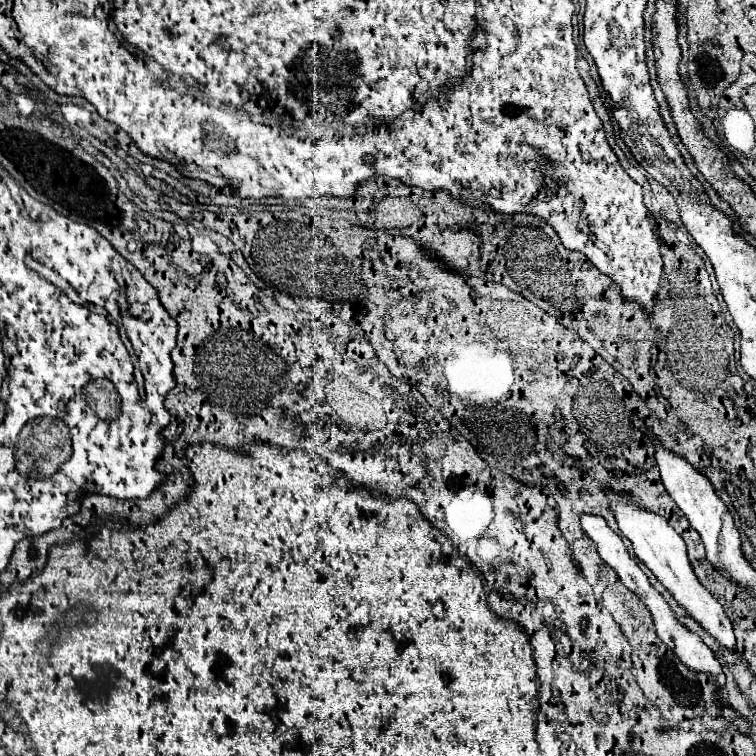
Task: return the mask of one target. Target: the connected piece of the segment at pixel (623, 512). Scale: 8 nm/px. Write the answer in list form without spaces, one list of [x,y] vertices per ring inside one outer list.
[[[606,491],[606,499],[612,505],[614,517],[618,521],[618,527],[622,535],[626,535],[634,547],[636,557],[656,575],[656,579],[670,591],[670,595],[676,599],[680,607],[686,609],[686,613],[706,631],[710,633],[722,647],[728,647],[734,651],[736,637],[732,631],[732,623],[726,617],[722,605],[704,589],[700,587],[696,573],[692,571],[692,565],[688,561],[686,543],[684,539],[668,525],[666,519],[660,519],[660,515],[652,515],[650,511],[640,511],[630,503],[630,495],[614,495],[612,491]]]

